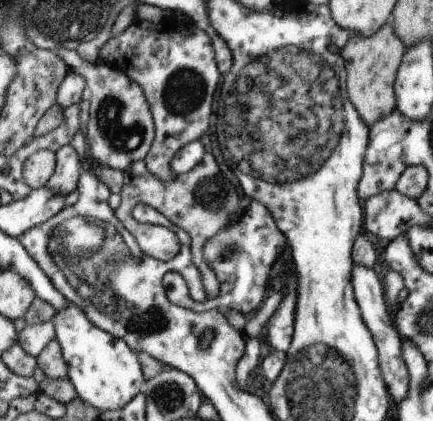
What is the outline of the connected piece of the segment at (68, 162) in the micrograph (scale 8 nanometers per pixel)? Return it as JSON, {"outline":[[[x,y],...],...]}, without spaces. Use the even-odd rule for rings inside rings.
{"outline":[[[65,145],[57,151],[57,165],[53,177],[47,181],[47,187],[51,191],[59,191],[61,195],[69,195],[77,189],[79,177],[83,169],[89,165],[89,161],[83,157],[79,159],[77,151],[71,145]]]}

